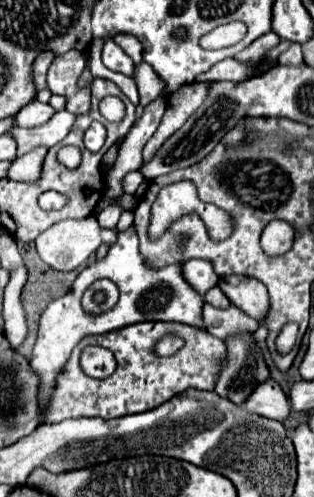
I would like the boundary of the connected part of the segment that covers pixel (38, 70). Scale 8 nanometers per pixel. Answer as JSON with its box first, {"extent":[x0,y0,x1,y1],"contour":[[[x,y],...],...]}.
{"extent":[33,51,55,91],"contour":[[[41,51],[37,55],[37,59],[33,63],[33,83],[35,83],[37,91],[41,91],[41,89],[47,87],[45,85],[45,73],[47,73],[47,69],[49,69],[49,65],[51,65],[53,59],[55,59],[55,53],[51,53],[51,51]]]}

